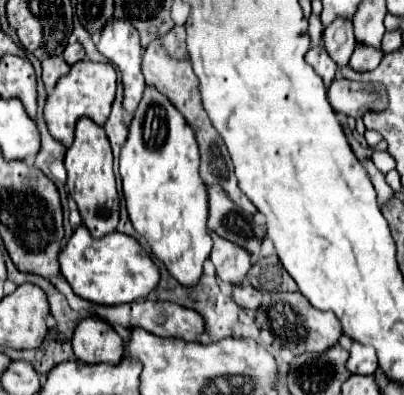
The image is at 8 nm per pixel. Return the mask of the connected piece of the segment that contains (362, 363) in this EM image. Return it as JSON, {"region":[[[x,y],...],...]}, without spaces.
{"region":[[[359,341],[351,343],[351,357],[347,361],[347,369],[351,373],[359,373],[359,375],[371,375],[377,369],[377,355],[375,349],[371,345],[363,345]]]}

